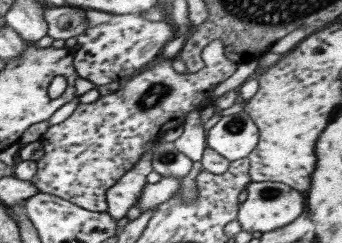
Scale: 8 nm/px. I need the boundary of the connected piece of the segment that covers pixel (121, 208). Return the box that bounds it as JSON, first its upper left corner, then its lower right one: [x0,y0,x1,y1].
[105,147,154,220]

